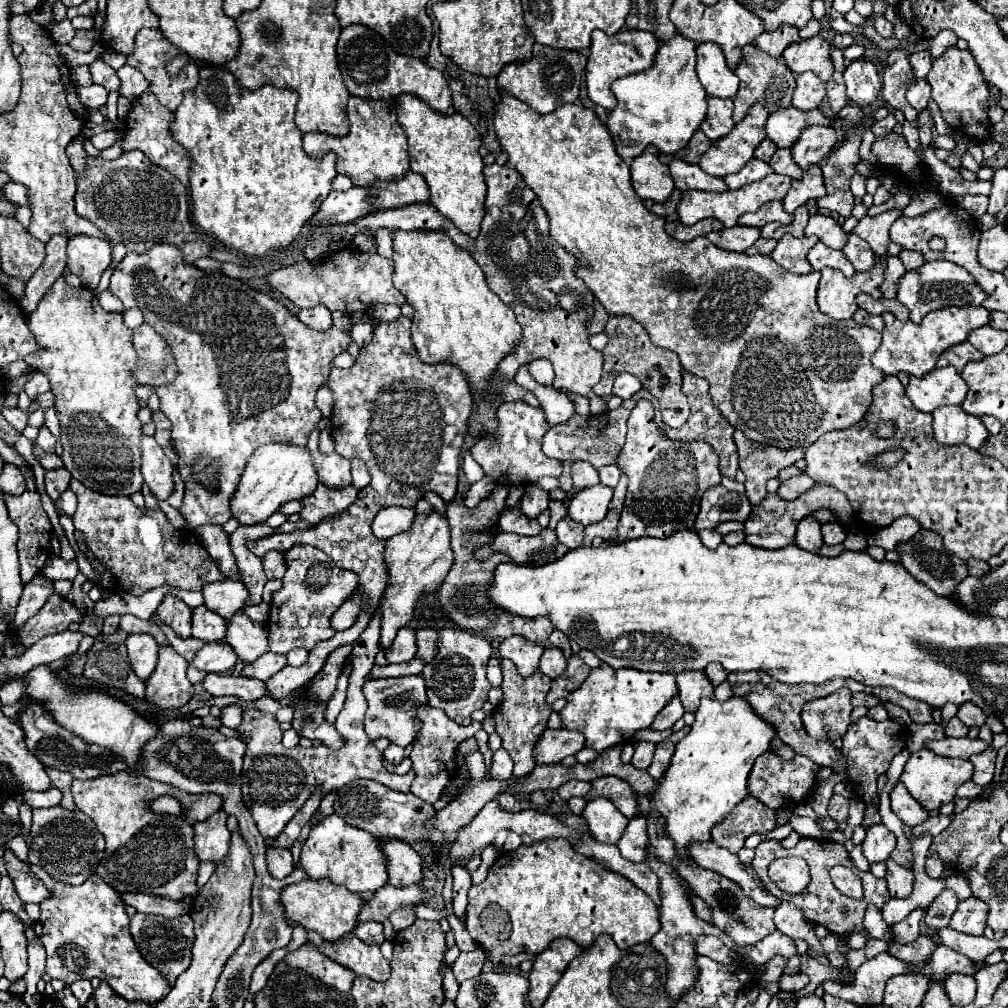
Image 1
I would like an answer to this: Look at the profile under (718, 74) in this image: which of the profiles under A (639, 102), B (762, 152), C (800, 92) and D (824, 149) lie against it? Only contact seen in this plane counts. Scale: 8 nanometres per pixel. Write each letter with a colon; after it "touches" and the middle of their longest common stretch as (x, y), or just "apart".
A: touches (696, 72)
B: apart
C: apart
D: apart

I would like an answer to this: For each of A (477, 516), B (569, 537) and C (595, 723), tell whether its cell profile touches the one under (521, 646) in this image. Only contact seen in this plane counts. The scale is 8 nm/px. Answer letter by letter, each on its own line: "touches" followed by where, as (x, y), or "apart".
A: touches (523, 637)
B: apart
C: apart

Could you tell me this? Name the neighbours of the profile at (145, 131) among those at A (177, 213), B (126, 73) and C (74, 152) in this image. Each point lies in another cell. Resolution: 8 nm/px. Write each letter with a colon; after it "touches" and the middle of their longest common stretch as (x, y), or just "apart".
A: touches (158, 165)
B: touches (140, 95)
C: apart

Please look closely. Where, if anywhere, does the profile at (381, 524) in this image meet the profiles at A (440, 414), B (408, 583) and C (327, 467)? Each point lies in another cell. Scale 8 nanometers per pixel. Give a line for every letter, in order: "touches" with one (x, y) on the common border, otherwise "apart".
A: touches (378, 513)
B: touches (404, 531)
C: apart

